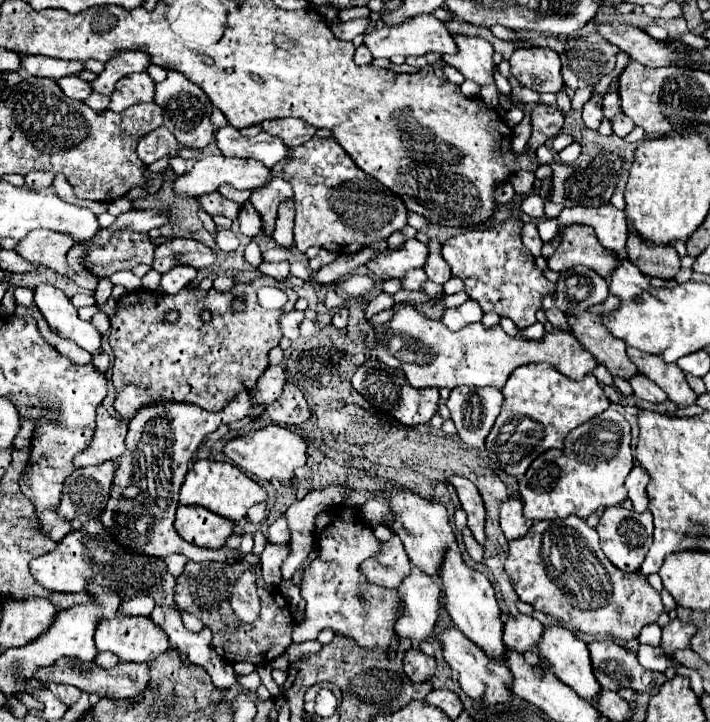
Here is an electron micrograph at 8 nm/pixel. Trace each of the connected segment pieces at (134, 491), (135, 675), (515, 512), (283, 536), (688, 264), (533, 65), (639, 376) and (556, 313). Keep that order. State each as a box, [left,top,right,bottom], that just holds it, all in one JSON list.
[[100,392,252,562],[36,656,150,698],[500,498,532,540],[268,514,290,546],[676,256,694,282],[510,48,564,92],[630,372,668,404],[546,310,572,332]]

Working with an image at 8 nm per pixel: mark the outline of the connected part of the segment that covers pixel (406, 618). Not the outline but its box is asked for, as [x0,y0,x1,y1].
[396,566,442,646]

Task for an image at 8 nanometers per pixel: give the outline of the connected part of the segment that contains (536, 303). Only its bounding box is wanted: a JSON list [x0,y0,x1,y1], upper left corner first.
[442,216,554,328]

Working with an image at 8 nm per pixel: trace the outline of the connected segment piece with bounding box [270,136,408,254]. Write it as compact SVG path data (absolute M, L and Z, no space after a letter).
M312 136L306 144L292 148L292 158L278 162L270 172L278 178L284 178L294 188L296 198L294 244L300 252L306 252L310 246L320 246L334 254L356 254L366 246L386 240L392 232L402 230L408 222L408 208L406 204L402 204L402 198L394 196L392 192L384 192L382 186L378 186L378 180L374 180L370 174L364 174L332 136L330 138Z

